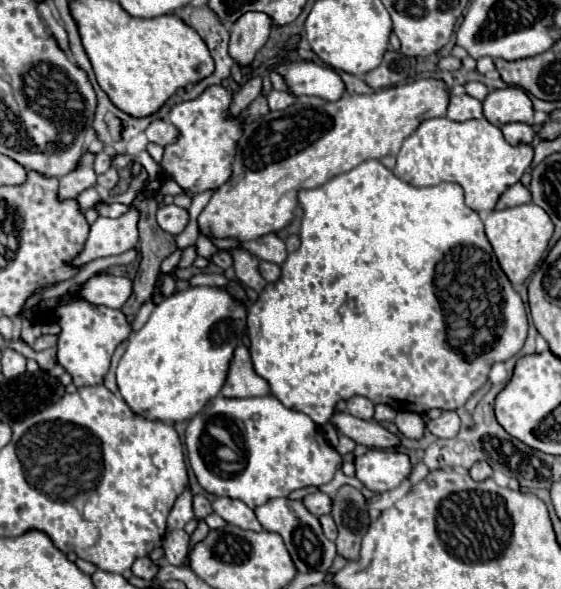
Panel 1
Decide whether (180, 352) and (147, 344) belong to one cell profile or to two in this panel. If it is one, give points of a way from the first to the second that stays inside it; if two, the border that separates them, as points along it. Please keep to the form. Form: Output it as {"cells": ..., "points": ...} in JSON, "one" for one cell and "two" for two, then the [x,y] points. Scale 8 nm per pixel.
{"cells":"one","points":[[163,342]]}

